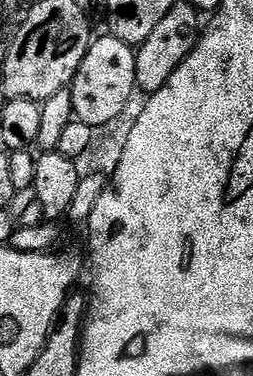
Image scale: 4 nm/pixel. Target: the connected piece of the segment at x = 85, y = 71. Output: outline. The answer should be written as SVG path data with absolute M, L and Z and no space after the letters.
M110 33L92 38L89 49L77 69L69 88L76 120L94 129L107 129L120 116L128 103L128 96L135 90L137 77L136 48L130 43L113 37Z

